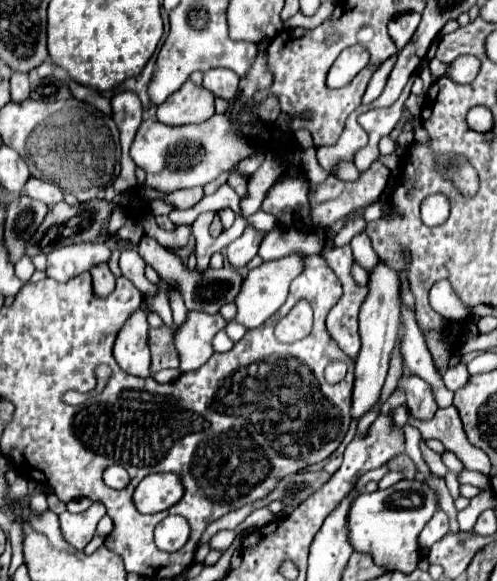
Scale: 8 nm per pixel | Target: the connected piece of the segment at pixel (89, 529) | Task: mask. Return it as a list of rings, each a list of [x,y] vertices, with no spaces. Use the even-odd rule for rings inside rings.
[[[97,501],[87,511],[73,515],[73,531],[69,531],[69,545],[73,545],[77,551],[81,551],[85,547],[85,543],[89,543],[89,539],[95,535],[95,527],[105,513],[107,513],[105,505],[101,501]]]

